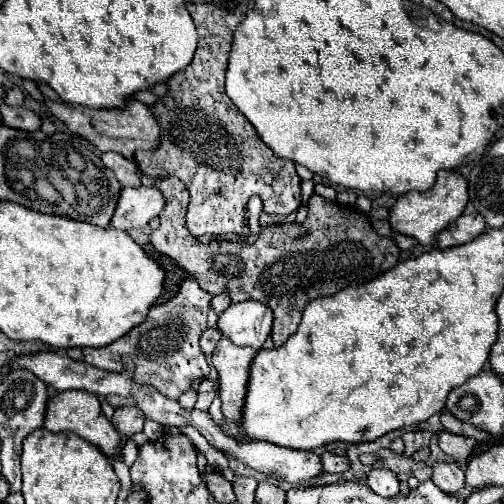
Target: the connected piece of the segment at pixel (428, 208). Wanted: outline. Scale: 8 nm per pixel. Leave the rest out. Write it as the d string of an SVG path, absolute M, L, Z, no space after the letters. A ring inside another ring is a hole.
M438 172L438 180L432 190L428 192L406 192L402 194L394 206L390 208L388 222L394 232L400 232L404 236L416 238L420 244L434 246L436 234L442 232L450 222L454 222L466 208L468 202L468 184L460 176L460 172Z

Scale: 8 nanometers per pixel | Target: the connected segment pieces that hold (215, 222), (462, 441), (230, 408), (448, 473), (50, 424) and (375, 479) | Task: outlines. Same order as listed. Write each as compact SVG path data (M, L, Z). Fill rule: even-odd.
M190 2L188 12L198 30L198 50L194 54L194 60L168 80L170 92L152 106L152 112L162 126L160 150L136 152L134 160L140 174L146 174L150 178L176 176L186 184L186 188L190 190L186 226L194 238L200 238L202 234L248 236L250 230L244 218L248 198L252 194L258 194L262 198L266 214L288 216L300 206L300 176L294 170L294 162L276 158L274 152L258 138L256 128L246 120L246 116L236 108L236 104L232 104L232 100L226 96L226 90L224 90L224 74L228 66L228 54L232 48L232 34L234 34L234 28L244 18L244 4L238 6L236 12L230 12L222 4Z
M440 432L438 444L440 444L442 452L452 456L454 460L466 460L472 454L472 448L476 446L476 440L474 438L464 438L464 436L458 436L458 434L450 434L450 432Z
M224 336L212 354L212 364L220 376L218 394L222 398L222 414L232 426L240 422L240 406L244 404L244 388L248 384L248 366L254 356L256 350L250 346L236 346Z
M436 464L432 482L446 494L454 494L464 488L464 472L458 468L458 464Z
M72 390L72 392L60 392L58 396L54 396L48 402L48 410L46 410L46 420L44 420L44 428L48 428L50 432L74 432L78 434L82 440L94 444L96 448L100 448L108 458L120 454L120 434L118 430L108 422L108 418L104 416L100 402L94 394L90 392L82 392L82 390Z
M374 468L368 476L368 486L378 494L378 496L398 496L398 478L392 470L388 468Z

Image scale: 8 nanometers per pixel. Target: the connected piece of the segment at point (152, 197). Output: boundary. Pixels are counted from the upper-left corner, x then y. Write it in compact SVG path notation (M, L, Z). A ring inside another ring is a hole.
M154 186L122 188L110 226L120 230L144 228L164 208L164 198Z

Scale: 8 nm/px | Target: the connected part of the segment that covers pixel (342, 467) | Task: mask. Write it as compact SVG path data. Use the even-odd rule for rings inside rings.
M324 452L322 460L324 460L326 472L346 472L350 468L348 458L342 458L342 456L336 456L336 454L330 454L330 452Z

